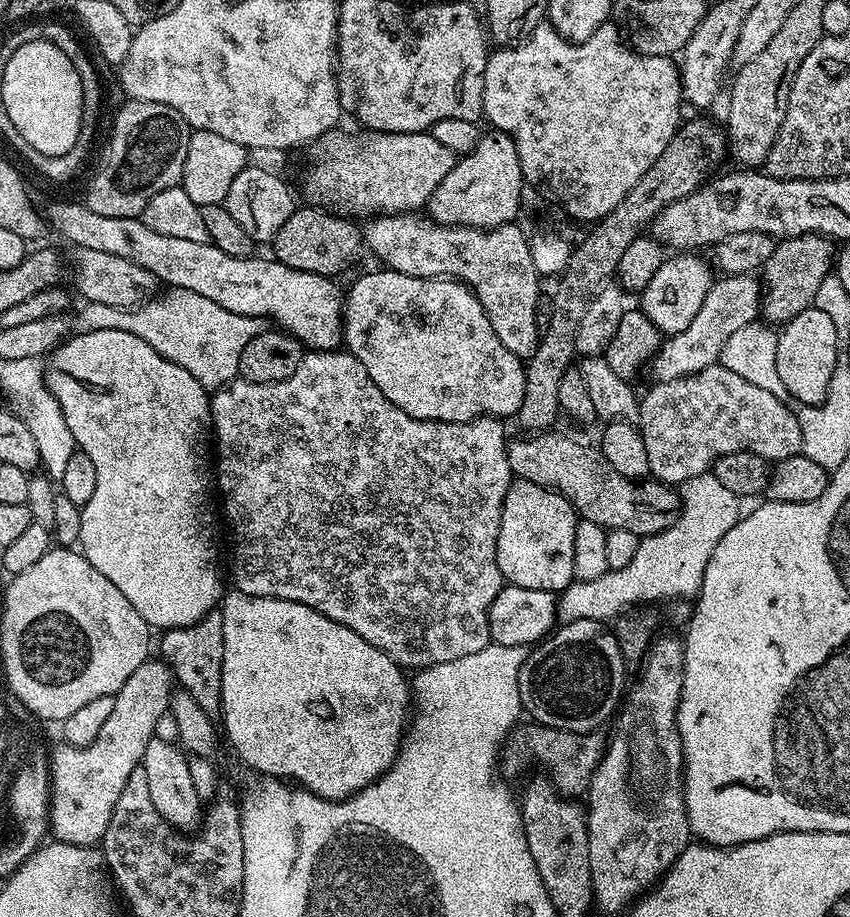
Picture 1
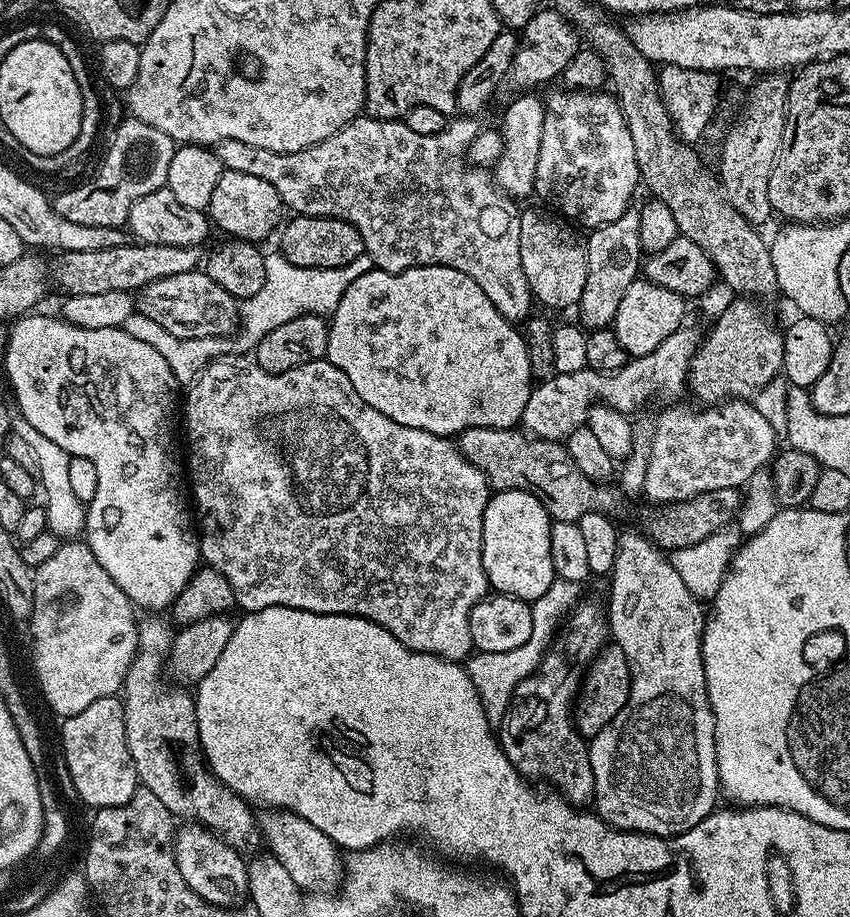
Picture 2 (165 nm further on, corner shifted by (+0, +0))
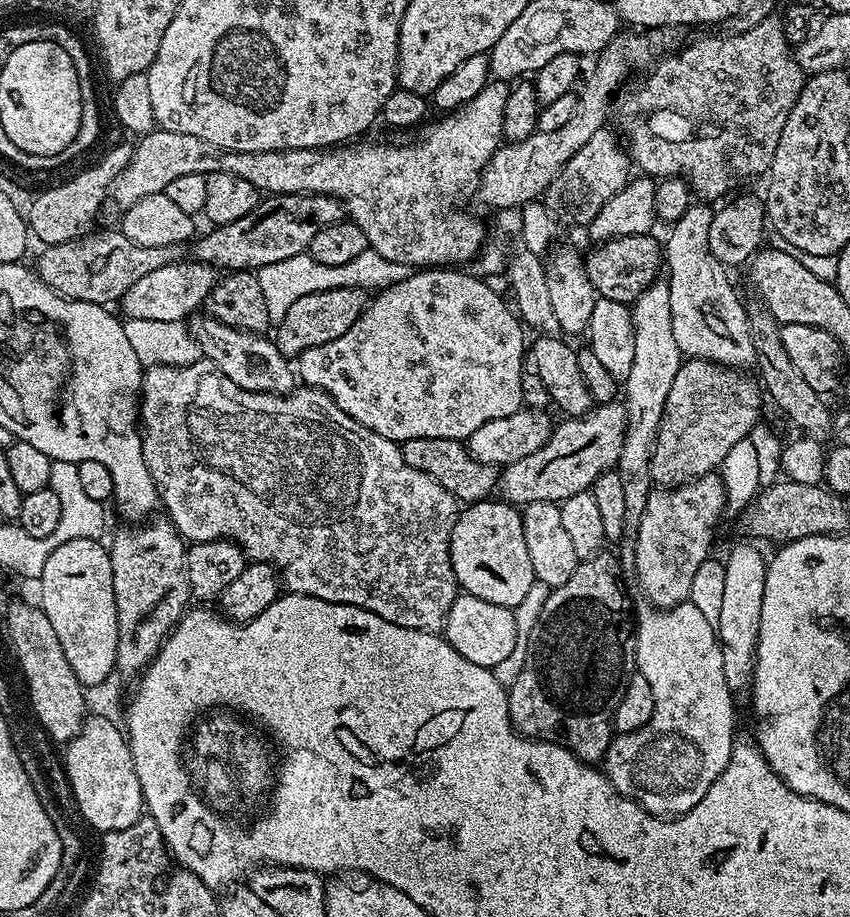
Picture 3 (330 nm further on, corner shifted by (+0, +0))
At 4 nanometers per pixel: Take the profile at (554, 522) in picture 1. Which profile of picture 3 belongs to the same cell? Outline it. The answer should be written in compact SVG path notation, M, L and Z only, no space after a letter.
M499 498L469 503L456 517L448 549L457 585L467 595L486 598L494 606L519 609L530 597L530 586L538 582L526 550L526 534L522 534L521 509Z

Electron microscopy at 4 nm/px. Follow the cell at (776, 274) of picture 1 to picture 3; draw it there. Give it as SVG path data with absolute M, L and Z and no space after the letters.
M685 359L680 365L678 374L674 374L674 386L670 386L670 395L666 397L666 406L662 410L662 422L658 426L658 434L654 442L654 450L650 458L650 474L652 475L653 485L672 486L688 484L692 480L699 480L702 476L715 473L723 465L726 454L730 454L731 448L738 442L749 439L751 430L758 421L760 416L760 396L762 400L762 388L755 379L748 376L739 376L741 374L735 367L725 367L723 364L712 363L709 360Z

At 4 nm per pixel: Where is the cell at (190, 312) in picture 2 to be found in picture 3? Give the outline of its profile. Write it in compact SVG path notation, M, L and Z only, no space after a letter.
M207 314L193 315L187 325L189 334L200 344L203 359L214 362L214 366L218 366L222 374L234 382L234 386L242 386L242 390L251 392L269 392L275 396L286 396L297 387L297 369L289 357L280 353L275 339L226 326Z

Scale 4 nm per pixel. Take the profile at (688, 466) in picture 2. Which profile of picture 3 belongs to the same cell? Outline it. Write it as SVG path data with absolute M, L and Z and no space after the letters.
M709 474L692 480L688 484L676 487L662 486L657 490L649 491L646 510L642 510L636 530L636 580L640 583L642 591L648 595L648 600L653 609L663 610L673 608L685 603L696 584L696 575L712 548L712 531L720 520L720 515L725 515L726 497L724 495L724 481L719 475Z

